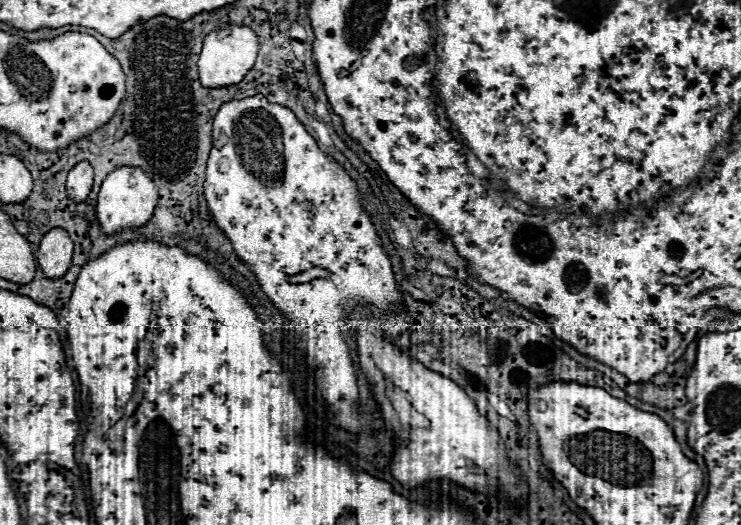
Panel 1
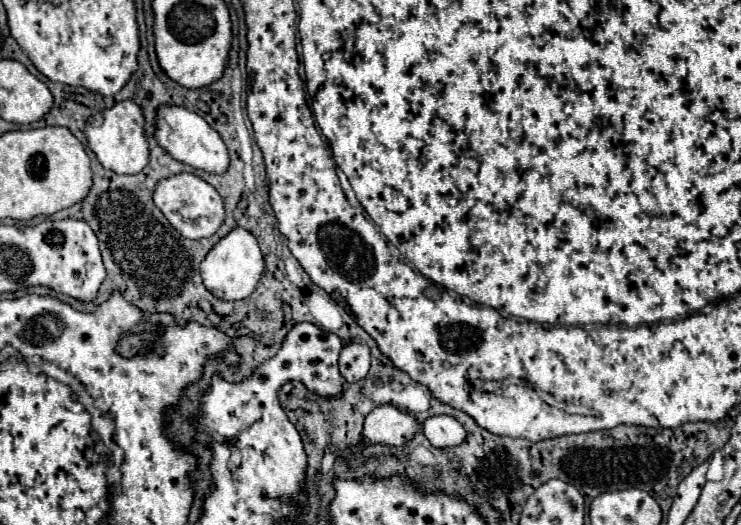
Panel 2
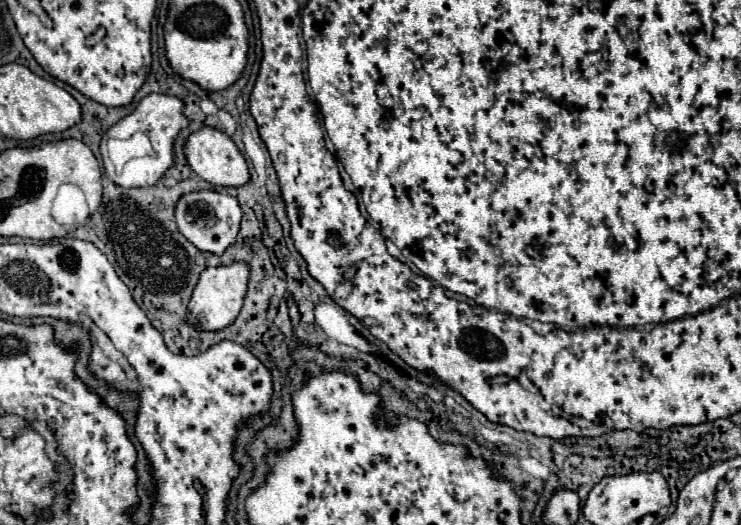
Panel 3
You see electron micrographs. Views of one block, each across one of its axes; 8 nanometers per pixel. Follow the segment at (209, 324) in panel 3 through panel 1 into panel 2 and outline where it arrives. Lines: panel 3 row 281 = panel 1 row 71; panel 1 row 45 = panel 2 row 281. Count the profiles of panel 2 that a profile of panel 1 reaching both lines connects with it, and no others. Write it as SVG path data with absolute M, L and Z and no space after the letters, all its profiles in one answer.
M234 226L202 260L200 272L204 286L222 300L242 300L250 296L264 272L264 260L260 254L258 240L242 226Z

